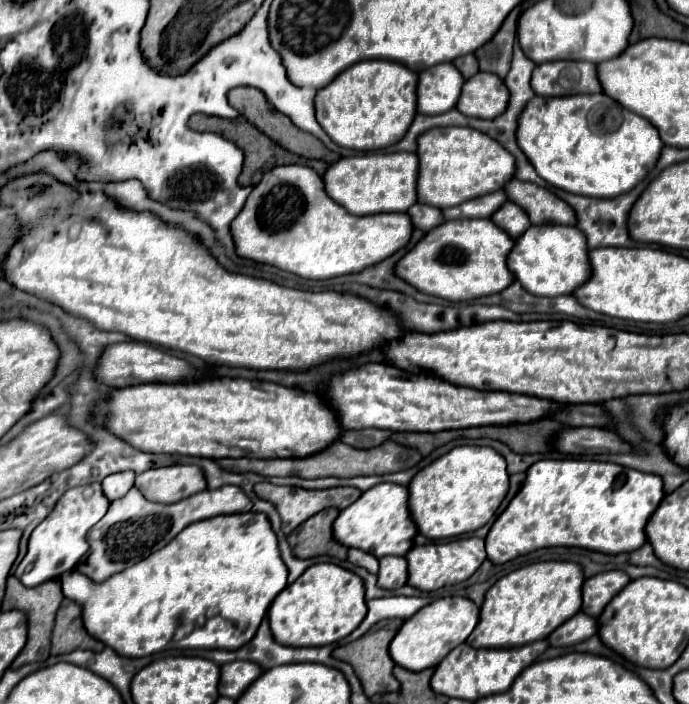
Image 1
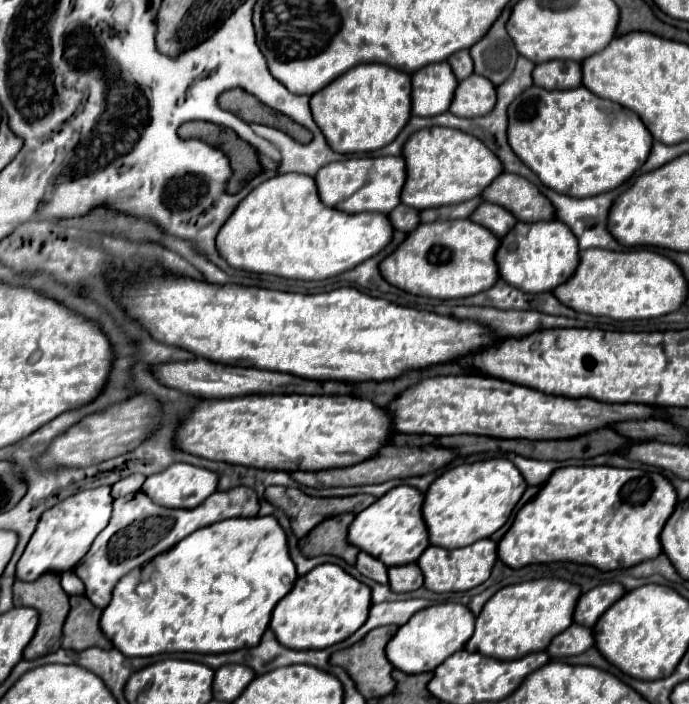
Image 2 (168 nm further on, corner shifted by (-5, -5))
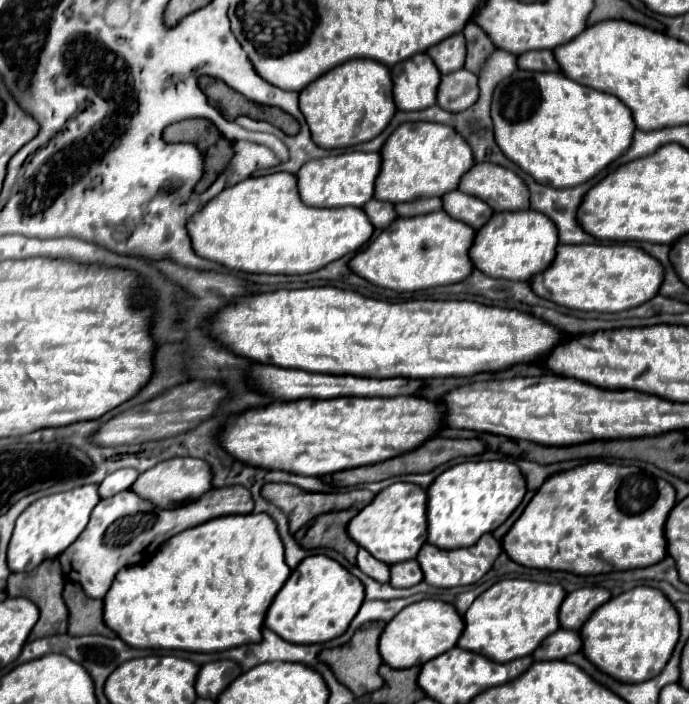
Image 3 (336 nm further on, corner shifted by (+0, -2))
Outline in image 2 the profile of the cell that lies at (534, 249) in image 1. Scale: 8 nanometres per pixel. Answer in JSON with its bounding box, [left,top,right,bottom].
[495,219,579,293]

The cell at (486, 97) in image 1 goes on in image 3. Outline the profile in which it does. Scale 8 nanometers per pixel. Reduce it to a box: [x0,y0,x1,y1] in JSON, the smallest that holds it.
[438,68,480,112]

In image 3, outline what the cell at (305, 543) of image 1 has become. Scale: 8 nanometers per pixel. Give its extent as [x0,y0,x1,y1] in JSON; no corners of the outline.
[296,508,358,564]

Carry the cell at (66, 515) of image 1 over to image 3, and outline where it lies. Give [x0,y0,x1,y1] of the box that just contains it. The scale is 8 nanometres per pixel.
[8,484,100,572]

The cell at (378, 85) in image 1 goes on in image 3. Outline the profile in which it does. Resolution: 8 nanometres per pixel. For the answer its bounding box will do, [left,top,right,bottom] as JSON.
[300,60,396,148]

